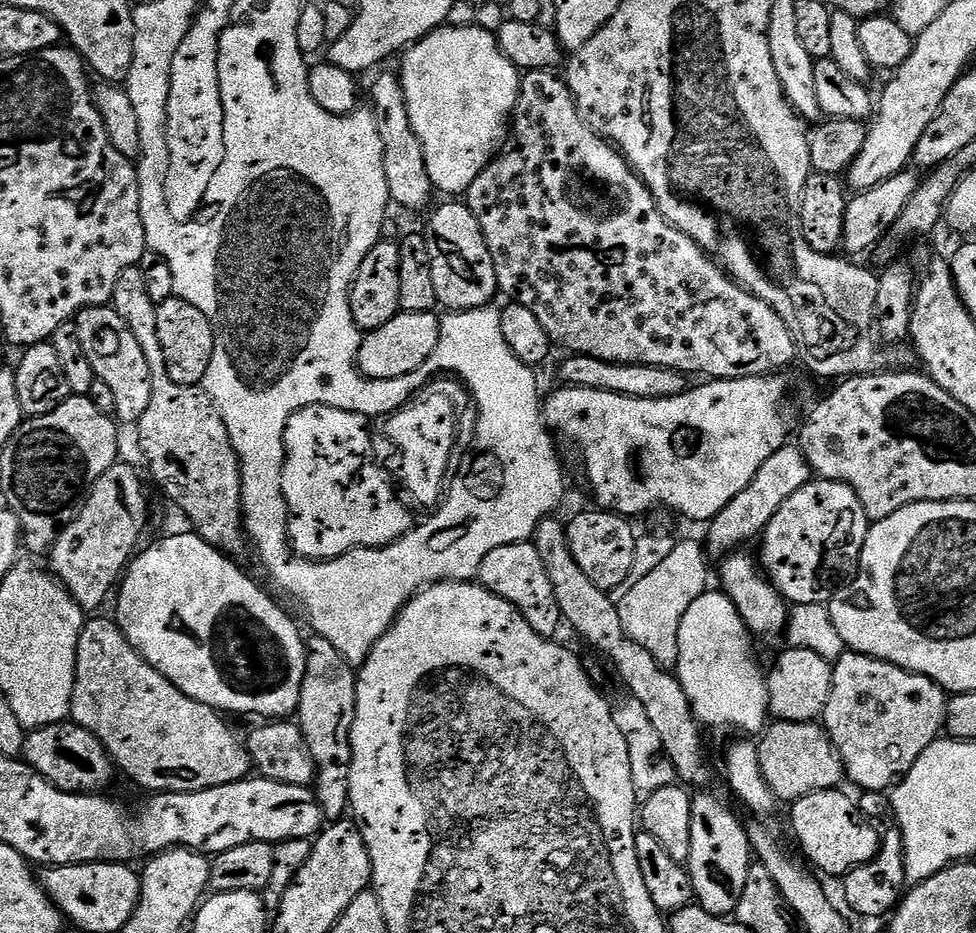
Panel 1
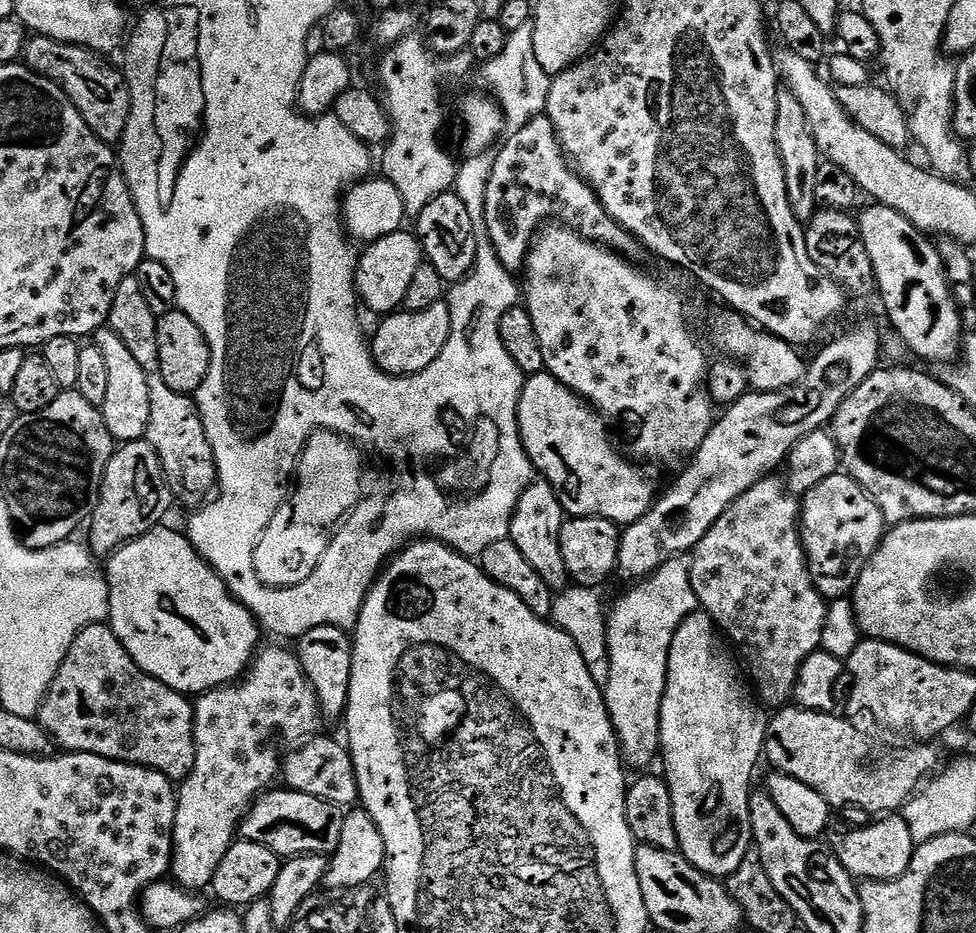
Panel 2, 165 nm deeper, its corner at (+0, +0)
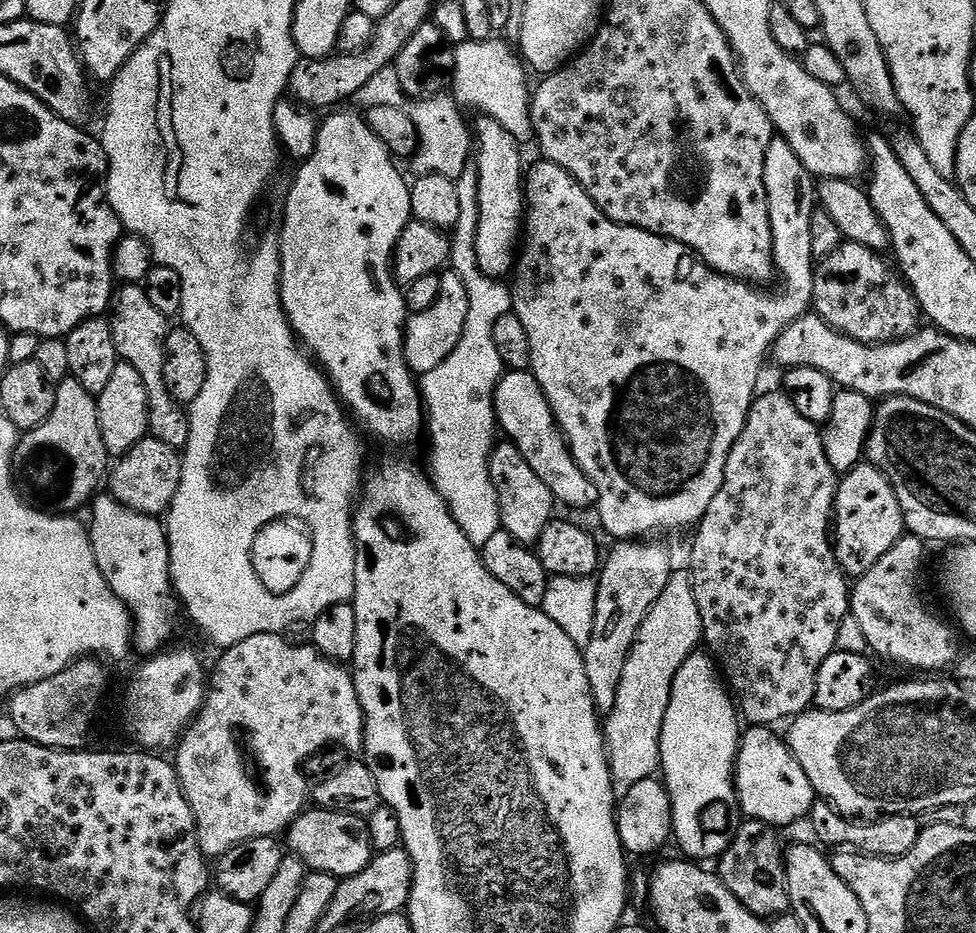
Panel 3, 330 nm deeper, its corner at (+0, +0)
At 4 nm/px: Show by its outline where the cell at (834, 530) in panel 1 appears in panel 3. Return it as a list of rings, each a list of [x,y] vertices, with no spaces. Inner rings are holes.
[[[861,462],[843,473],[836,490],[834,509],[834,547],[836,561],[849,578],[862,574],[893,548],[905,535],[904,515],[894,494],[888,475],[875,464]]]

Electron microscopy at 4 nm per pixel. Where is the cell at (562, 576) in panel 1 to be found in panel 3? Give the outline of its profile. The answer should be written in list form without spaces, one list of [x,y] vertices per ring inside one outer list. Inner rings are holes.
[[[510,442],[497,443],[492,449],[492,456],[488,460],[490,466],[490,478],[494,482],[494,490],[498,494],[500,503],[500,522],[503,531],[508,532],[518,542],[529,546],[535,545],[539,540],[542,530],[554,519],[555,508],[558,508],[558,501],[552,495],[550,486],[530,470],[530,462],[522,458],[518,446]]]

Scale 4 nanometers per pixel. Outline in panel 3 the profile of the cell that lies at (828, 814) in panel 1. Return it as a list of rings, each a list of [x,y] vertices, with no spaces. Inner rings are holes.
[[[752,726],[741,735],[734,779],[741,813],[749,820],[760,820],[763,824],[773,825],[780,830],[784,830],[787,824],[798,823],[803,816],[805,819],[818,799],[814,786],[810,786],[810,778],[806,778],[806,770],[798,766],[798,758],[794,758],[794,754],[782,739],[781,733],[779,736],[776,730],[768,726]]]

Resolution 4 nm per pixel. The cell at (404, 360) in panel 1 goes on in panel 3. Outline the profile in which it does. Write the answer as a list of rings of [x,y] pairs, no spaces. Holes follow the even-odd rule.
[[[448,270],[440,276],[440,293],[438,302],[430,306],[430,310],[422,310],[422,314],[411,314],[404,326],[404,357],[408,369],[417,377],[425,376],[434,366],[442,366],[450,354],[454,354],[454,346],[462,338],[462,330],[466,330],[466,316],[470,314],[470,298],[466,296],[466,286],[457,272]]]

